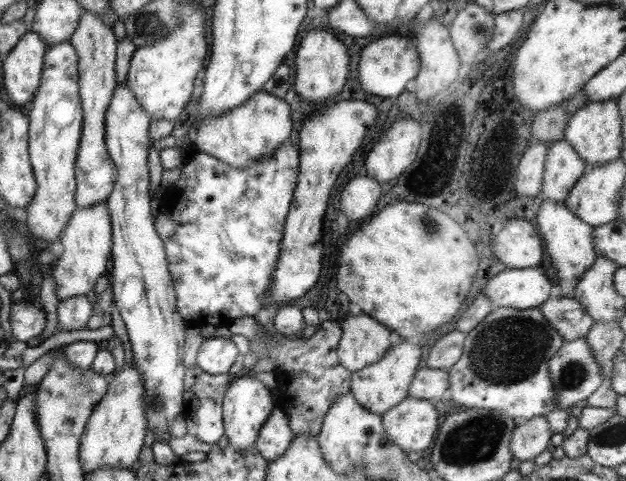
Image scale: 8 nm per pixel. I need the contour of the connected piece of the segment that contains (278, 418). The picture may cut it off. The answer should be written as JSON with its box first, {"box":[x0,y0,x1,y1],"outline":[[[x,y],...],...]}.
{"box":[253,404,293,463],"outline":[[[276,404],[266,422],[262,424],[253,446],[268,463],[286,451],[292,438],[293,433],[288,428],[286,412]]]}

